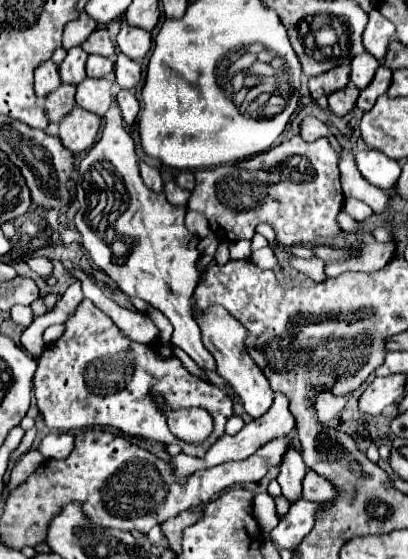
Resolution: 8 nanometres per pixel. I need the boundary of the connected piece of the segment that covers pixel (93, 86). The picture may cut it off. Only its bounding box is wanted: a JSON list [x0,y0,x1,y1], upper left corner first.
[75,77,115,117]

